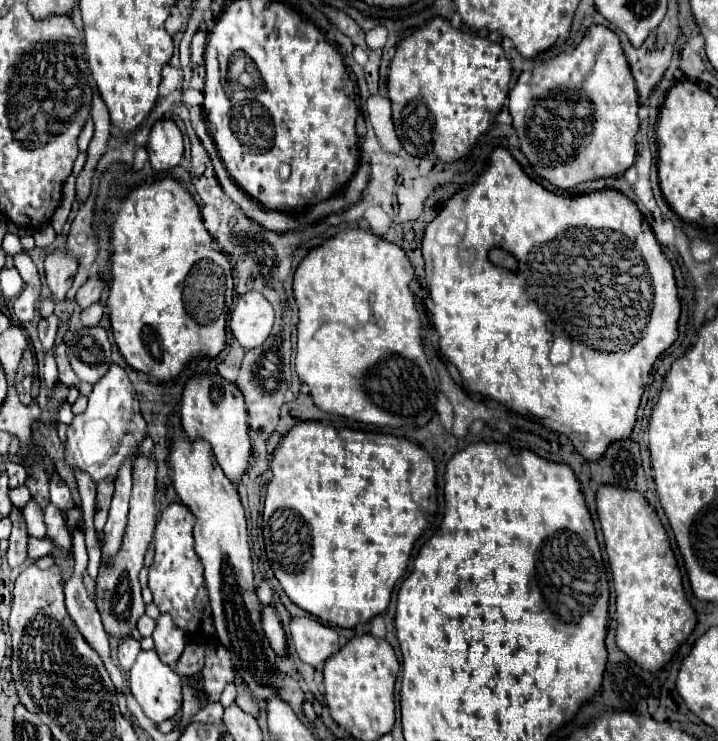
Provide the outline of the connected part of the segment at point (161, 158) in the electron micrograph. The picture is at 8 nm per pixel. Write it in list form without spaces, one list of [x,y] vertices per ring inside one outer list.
[[[159,119],[149,133],[147,153],[155,171],[167,171],[179,165],[183,157],[183,135],[175,121]]]

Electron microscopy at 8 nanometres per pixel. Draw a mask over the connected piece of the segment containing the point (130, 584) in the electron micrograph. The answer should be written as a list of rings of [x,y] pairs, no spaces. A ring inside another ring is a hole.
[[[141,453],[141,465],[137,465],[137,473],[133,473],[133,489],[131,489],[131,501],[129,501],[129,521],[123,537],[123,547],[117,553],[117,557],[111,561],[109,569],[101,567],[97,577],[97,595],[95,603],[101,613],[105,631],[115,637],[131,635],[131,629],[137,625],[137,619],[145,613],[145,603],[141,599],[141,587],[139,587],[139,571],[143,567],[145,551],[153,539],[153,529],[157,523],[157,511],[155,511],[155,473],[157,465],[155,459]]]

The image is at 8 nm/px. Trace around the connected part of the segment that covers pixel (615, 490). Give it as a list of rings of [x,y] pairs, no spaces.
[[[613,485],[599,487],[597,515],[615,585],[617,647],[643,669],[657,671],[673,657],[677,647],[689,637],[697,623],[695,611],[685,599],[681,573],[669,547],[667,533],[655,509],[635,489],[621,489]]]

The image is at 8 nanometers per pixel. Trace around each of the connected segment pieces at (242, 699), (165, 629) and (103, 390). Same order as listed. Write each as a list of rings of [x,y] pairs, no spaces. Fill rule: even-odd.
[[[239,689],[239,695],[237,695],[237,701],[235,701],[241,709],[245,709],[247,713],[251,713],[251,715],[257,715],[257,705],[255,705],[255,701],[251,699],[251,695],[245,691],[245,689]]]
[[[161,613],[155,621],[153,639],[155,639],[155,651],[159,653],[161,661],[171,665],[181,657],[187,635],[173,623],[173,619],[167,613]]]
[[[111,363],[105,377],[93,385],[87,409],[75,415],[67,427],[65,463],[71,471],[79,469],[89,473],[95,485],[101,481],[115,481],[125,461],[131,461],[133,465],[137,463],[145,435],[147,423],[139,411],[135,389],[127,373],[119,365]]]

